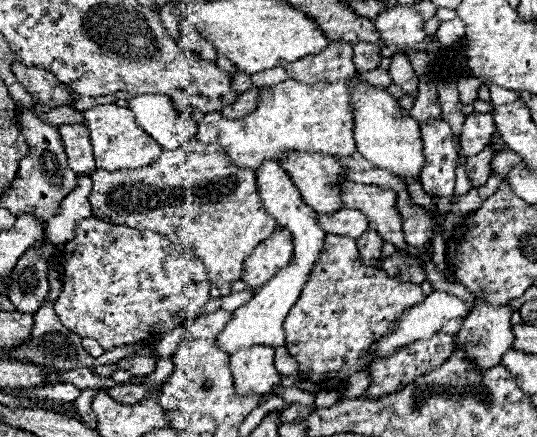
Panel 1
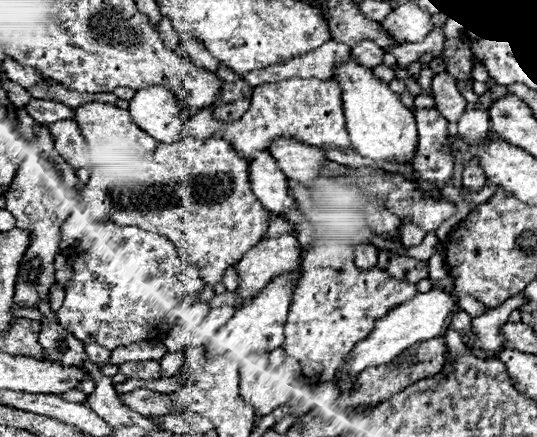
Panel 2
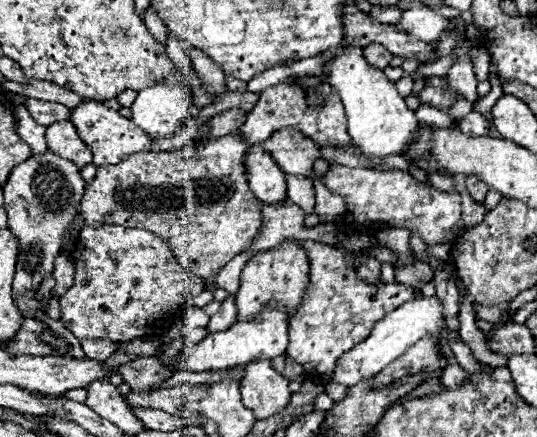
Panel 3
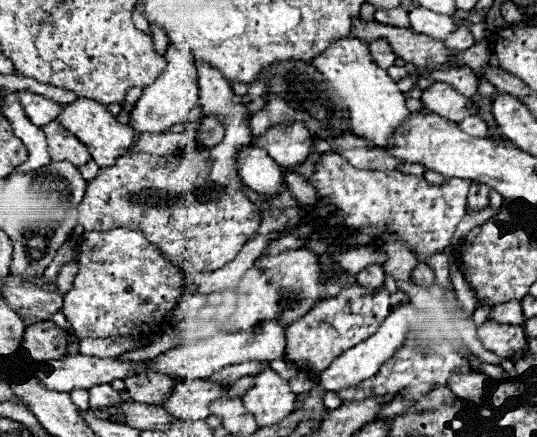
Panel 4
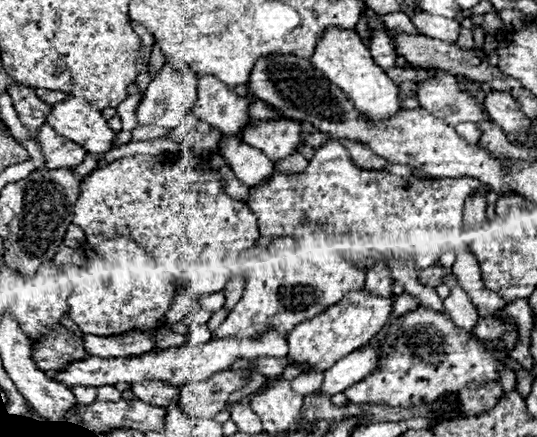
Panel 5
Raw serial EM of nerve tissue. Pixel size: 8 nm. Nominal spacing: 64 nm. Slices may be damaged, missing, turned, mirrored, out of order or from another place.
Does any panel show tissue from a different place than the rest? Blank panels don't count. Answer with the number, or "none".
none

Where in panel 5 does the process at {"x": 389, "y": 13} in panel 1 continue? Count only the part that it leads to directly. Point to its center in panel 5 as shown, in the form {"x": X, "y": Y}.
{"x": 438, "y": 28}

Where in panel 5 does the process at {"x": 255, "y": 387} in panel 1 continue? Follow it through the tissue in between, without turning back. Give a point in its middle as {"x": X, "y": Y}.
{"x": 280, "y": 407}

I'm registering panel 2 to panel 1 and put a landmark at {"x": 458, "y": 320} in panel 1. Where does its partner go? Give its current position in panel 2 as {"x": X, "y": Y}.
{"x": 455, "y": 318}

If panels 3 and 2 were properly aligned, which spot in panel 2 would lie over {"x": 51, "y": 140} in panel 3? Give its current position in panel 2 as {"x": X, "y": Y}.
{"x": 48, "y": 138}

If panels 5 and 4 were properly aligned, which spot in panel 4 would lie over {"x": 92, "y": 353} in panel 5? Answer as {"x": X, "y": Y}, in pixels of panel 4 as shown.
{"x": 88, "y": 354}

